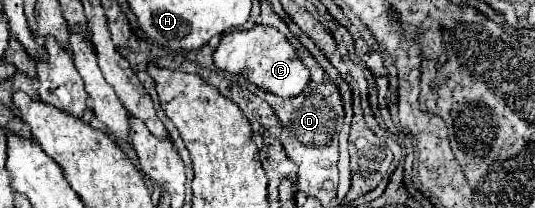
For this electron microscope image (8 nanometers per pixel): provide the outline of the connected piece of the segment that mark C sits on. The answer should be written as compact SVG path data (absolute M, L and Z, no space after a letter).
M255 25L247 31L231 31L221 37L221 43L213 55L215 65L229 73L239 73L257 87L271 91L279 97L295 97L309 83L309 69L299 59L295 47L283 33L269 25Z

